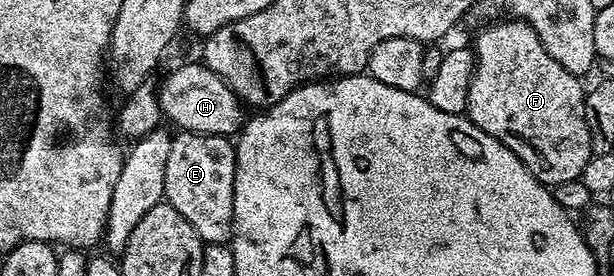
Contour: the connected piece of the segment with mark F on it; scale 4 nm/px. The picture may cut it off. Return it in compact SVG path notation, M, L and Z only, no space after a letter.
M498 19L487 24L472 44L474 78L465 116L512 151L547 187L577 181L592 152L586 122L587 90L548 51L526 21Z

